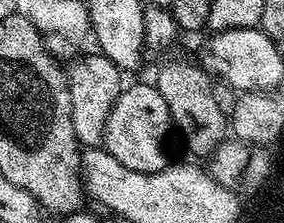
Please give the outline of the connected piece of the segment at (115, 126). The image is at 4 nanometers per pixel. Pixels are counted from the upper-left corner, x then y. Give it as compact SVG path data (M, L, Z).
M138 82L135 86L127 85L120 92L116 104L112 104L112 112L108 112L108 124L102 137L104 148L124 168L128 168L136 176L155 174L167 169L166 137L172 134L172 123L168 104L164 104L164 96L160 96L157 85Z

